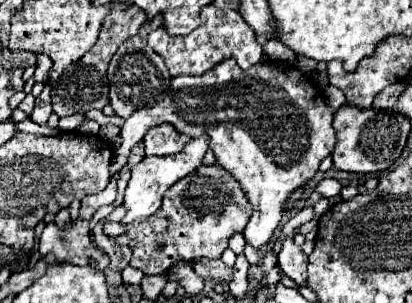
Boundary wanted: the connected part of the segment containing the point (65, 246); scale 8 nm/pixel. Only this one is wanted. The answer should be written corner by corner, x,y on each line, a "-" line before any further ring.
77,218
71,220
67,228
59,228
55,222
49,222
39,238
39,254
41,258
53,254
59,262
69,262
77,266
85,266
91,260
100,264
104,271
109,266
108,257
95,248
89,238
89,222

